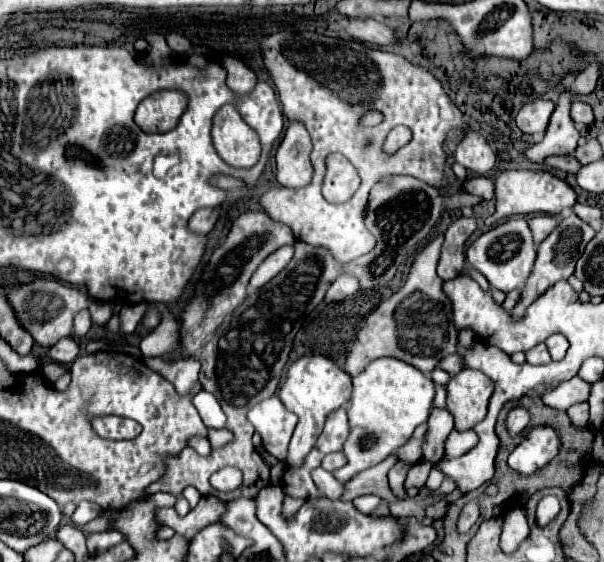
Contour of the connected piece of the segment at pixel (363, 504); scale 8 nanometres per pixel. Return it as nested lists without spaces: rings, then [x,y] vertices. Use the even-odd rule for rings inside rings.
[[[367,494],[367,496],[359,496],[359,498],[355,498],[355,500],[353,500],[353,506],[355,506],[359,512],[369,514],[369,512],[375,510],[375,506],[381,504],[381,502],[383,502],[383,500],[381,500],[379,496],[371,496],[371,494]]]

